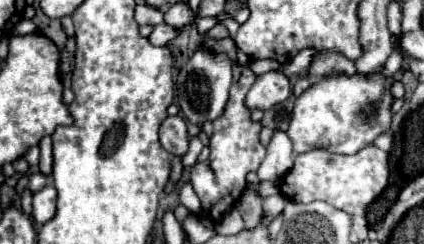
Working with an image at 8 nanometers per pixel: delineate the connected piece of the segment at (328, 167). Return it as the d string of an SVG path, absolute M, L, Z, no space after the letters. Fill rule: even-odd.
M369 145L355 155L335 155L325 149L313 149L313 151L307 151L307 153L301 153L295 157L295 165L291 167L291 171L285 173L283 179L279 179L279 189L287 199L291 199L295 203L311 203L311 201L321 199L349 215L363 215L366 213L369 203L372 203L388 186L389 176L388 153L381 151L375 145Z

